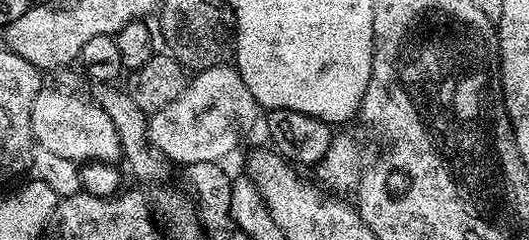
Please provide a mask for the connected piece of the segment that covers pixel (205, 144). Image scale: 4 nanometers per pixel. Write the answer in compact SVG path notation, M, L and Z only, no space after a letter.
M230 63L218 64L212 68L206 68L203 72L195 72L190 77L189 83L180 96L169 106L150 113L147 121L147 138L152 148L168 161L186 166L193 162L223 162L226 156L239 144L239 139L261 120L261 109L255 101L255 96L249 94L249 86L241 78L239 69Z

